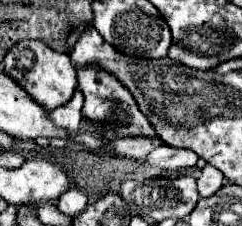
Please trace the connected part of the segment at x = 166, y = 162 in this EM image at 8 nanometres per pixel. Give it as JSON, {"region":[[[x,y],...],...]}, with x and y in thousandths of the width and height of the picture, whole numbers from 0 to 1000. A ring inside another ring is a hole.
{"region":[[[669,642],[669,650],[645,650],[603,704],[595,721],[603,730],[628,730],[628,739],[661,739],[694,765],[719,765],[752,739],[802,739],[818,712],[818,686],[802,686],[802,668],[777,668],[777,659],[719,659],[719,650],[694,650],[694,642]]]}

